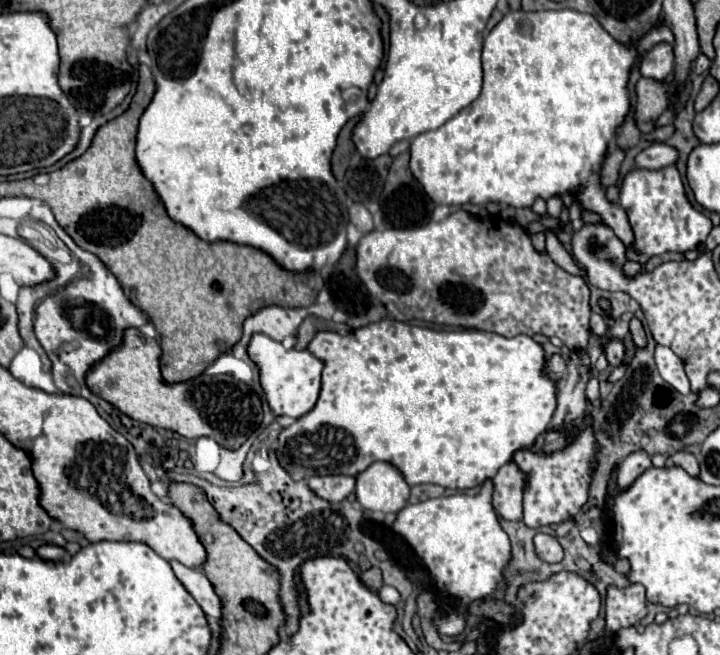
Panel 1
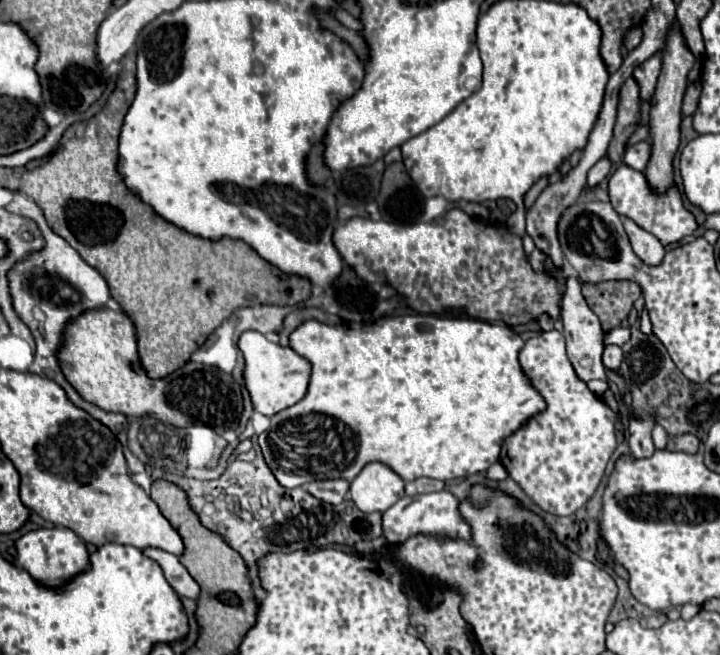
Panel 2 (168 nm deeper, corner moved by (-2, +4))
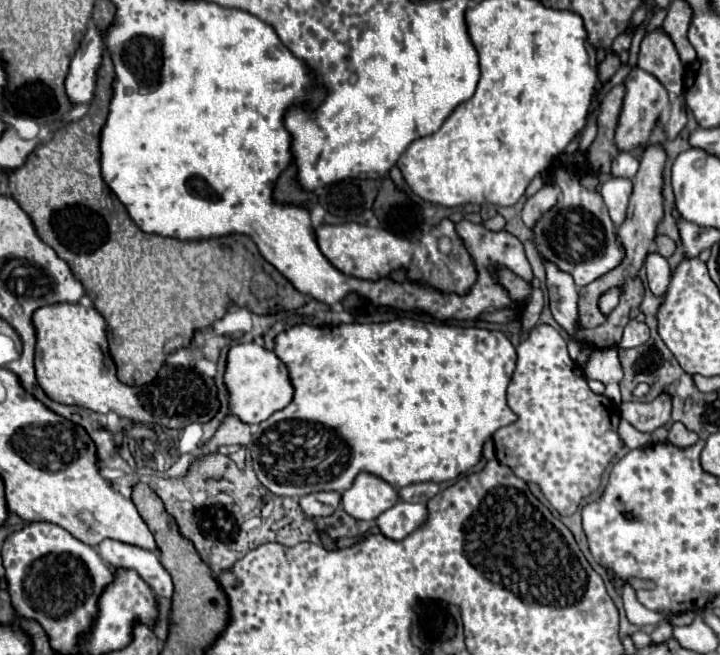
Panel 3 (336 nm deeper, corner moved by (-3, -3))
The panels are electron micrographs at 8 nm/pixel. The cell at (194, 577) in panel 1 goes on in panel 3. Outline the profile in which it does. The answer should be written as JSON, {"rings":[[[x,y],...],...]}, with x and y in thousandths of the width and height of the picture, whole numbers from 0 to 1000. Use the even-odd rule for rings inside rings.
{"rings":[[[146,823],[135,832],[135,844],[154,866],[188,869],[221,911],[240,911],[240,887],[232,869],[221,860],[221,850],[213,841],[193,838],[168,826]]]}

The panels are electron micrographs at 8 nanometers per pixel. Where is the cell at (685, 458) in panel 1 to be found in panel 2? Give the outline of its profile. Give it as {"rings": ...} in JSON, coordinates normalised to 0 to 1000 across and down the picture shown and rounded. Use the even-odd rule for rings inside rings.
{"rings":[[[944,663],[944,666],[931,666],[928,669],[928,684],[931,687],[947,687],[964,693],[969,687],[969,669],[964,663]]]}

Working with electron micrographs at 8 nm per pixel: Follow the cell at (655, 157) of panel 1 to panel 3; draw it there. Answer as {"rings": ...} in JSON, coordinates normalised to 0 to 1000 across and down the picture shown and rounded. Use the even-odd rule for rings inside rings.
{"rings":[[[863,231],[857,237],[857,243],[851,246],[851,252],[849,252],[851,270],[879,273],[885,267],[885,258],[888,258],[888,243],[879,234],[874,234],[874,231]]]}

